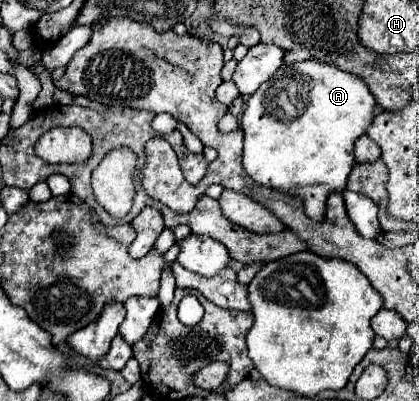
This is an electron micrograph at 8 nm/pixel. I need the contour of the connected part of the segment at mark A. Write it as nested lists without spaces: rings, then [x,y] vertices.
[[[306,60],[288,68],[278,68],[276,74],[246,100],[240,122],[244,132],[242,166],[258,184],[302,200],[306,216],[322,222],[328,196],[346,190],[346,180],[354,166],[354,142],[366,134],[366,128],[372,124],[374,108],[376,102],[368,86],[358,80],[358,76],[350,76],[336,66]]]

